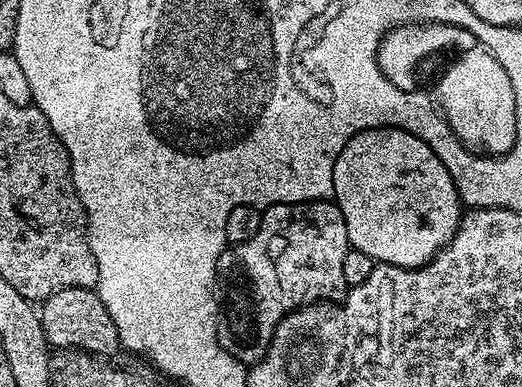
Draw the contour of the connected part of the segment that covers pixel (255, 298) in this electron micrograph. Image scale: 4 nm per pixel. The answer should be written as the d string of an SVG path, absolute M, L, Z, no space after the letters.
M310 200L307 204L271 204L264 209L259 222L259 230L255 238L247 238L242 244L230 244L222 252L217 263L217 295L219 297L219 311L217 313L217 341L223 346L223 350L231 353L236 360L246 366L252 366L262 360L271 346L271 338L279 326L279 322L287 313L301 308L304 304L316 304L318 302L340 302L344 300L347 285L343 278L343 258L349 253L349 239L347 238L347 222L343 222L343 214L335 202L329 200Z

